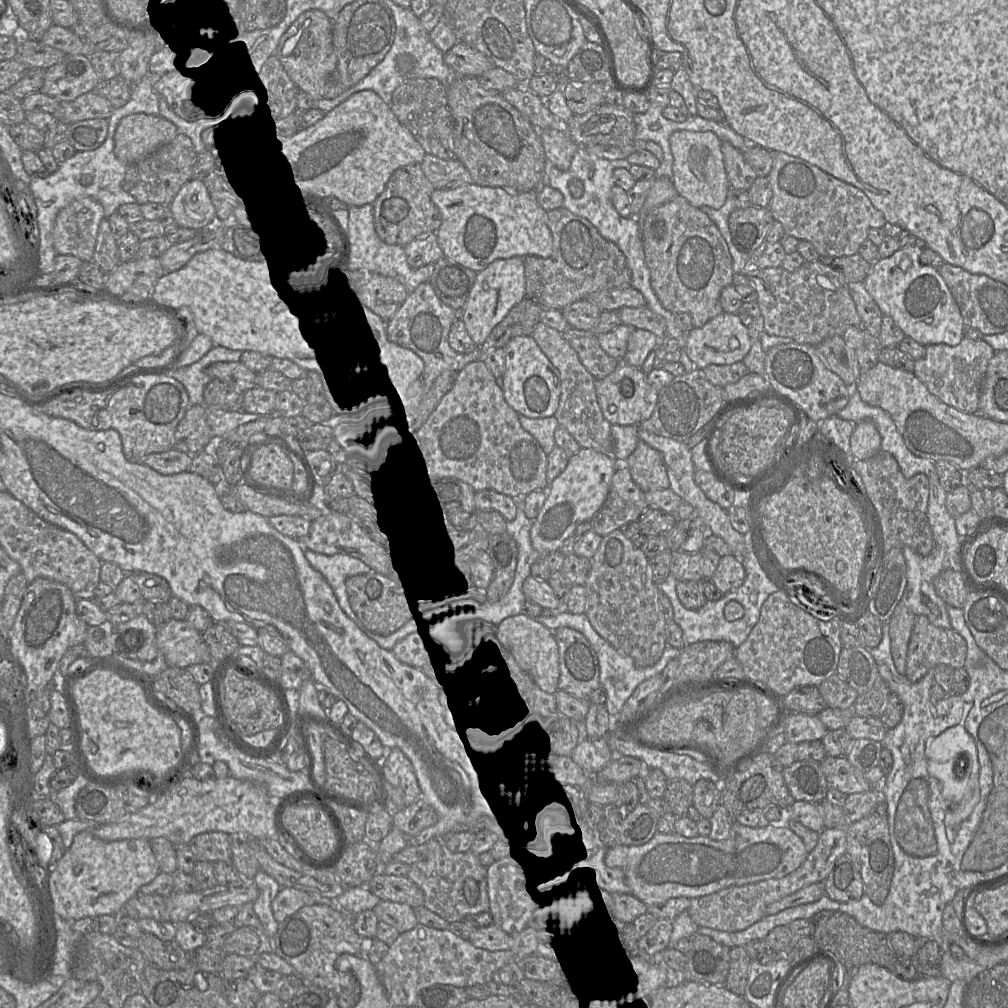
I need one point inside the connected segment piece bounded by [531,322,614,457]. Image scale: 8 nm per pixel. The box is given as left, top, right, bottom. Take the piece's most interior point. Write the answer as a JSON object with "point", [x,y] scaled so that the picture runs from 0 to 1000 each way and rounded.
{"point":[574,409]}

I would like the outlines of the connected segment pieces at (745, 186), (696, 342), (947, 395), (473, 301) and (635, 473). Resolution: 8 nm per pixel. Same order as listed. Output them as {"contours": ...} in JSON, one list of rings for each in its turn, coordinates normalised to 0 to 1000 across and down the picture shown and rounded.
{"contours":[[[[716,140],[715,148],[725,187],[729,188],[742,188],[752,176],[751,173],[740,161],[737,152],[725,142]]],[[[716,310],[706,315],[694,325],[688,325],[683,329],[681,350],[688,364],[697,367],[699,364],[710,362],[723,362],[735,359],[745,346],[745,334],[741,324],[731,312]]],[[[957,334],[948,343],[926,341],[919,343],[918,353],[908,358],[907,371],[922,389],[936,400],[960,411],[971,408],[974,378],[987,348],[976,337]]],[[[511,254],[494,257],[473,270],[463,300],[455,311],[461,325],[472,343],[477,343],[490,324],[504,312],[506,307],[522,294],[520,256]]],[[[634,437],[620,460],[628,477],[639,489],[665,484],[657,450],[642,439]]]]}

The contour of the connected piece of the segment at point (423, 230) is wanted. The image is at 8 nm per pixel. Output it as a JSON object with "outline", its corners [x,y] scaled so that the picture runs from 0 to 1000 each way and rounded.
{"outline":[[[406,163],[392,169],[370,200],[370,220],[375,235],[383,242],[402,244],[414,235],[433,231],[438,223],[438,213],[428,198],[431,188],[418,163]]]}

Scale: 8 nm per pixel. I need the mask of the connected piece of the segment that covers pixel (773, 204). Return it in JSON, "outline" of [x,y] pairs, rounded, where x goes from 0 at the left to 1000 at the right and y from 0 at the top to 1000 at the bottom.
{"outline":[[[765,150],[766,168],[762,174],[767,194],[762,206],[773,219],[779,232],[804,240],[813,254],[834,255],[851,251],[853,243],[861,237],[863,226],[873,226],[879,221],[876,211],[852,187],[832,179],[809,164],[774,150]]]}

